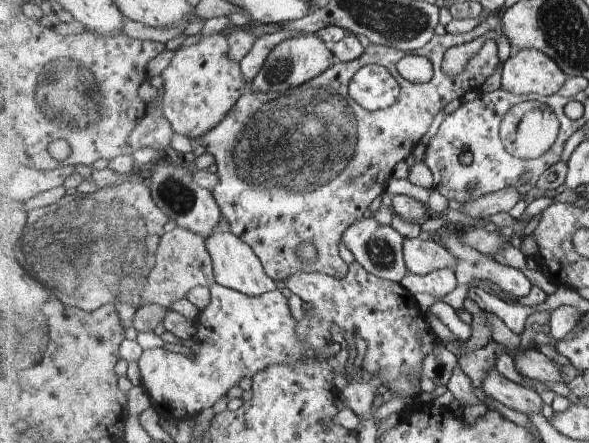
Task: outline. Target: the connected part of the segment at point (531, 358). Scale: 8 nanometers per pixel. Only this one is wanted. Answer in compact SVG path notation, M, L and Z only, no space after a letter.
M537 348L518 349L513 358L518 373L522 376L537 379L539 381L562 382L560 365L554 363Z

